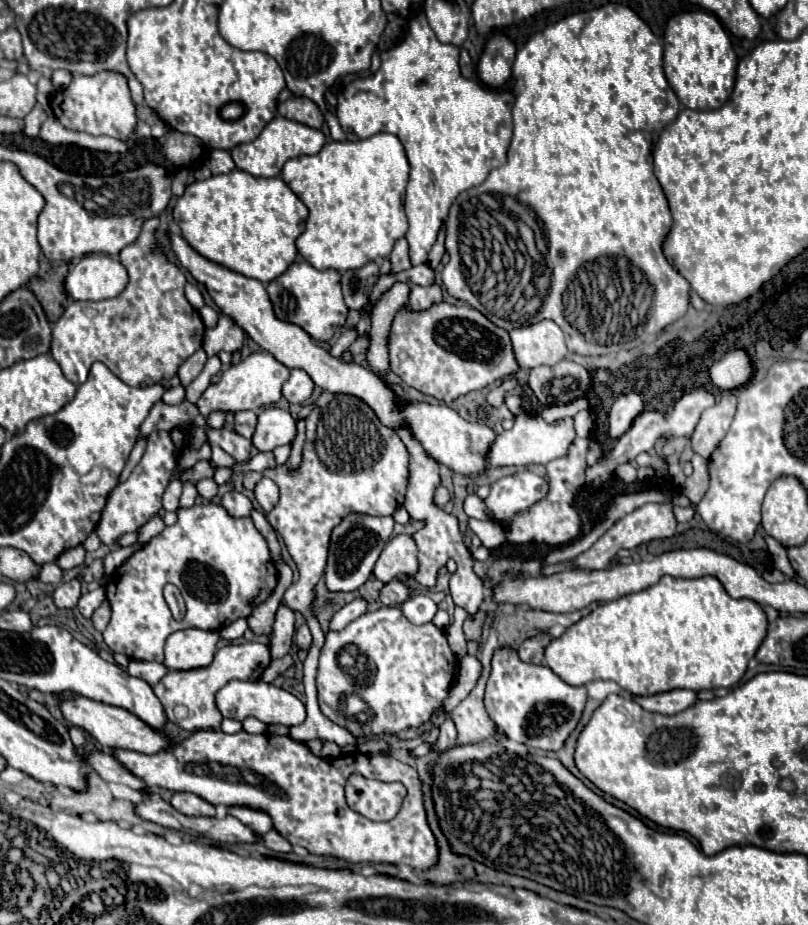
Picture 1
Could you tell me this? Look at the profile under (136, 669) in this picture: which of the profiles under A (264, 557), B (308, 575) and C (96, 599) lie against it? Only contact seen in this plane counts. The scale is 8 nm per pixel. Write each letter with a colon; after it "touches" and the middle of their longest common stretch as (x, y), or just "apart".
A: touches (146, 660)
B: apart
C: apart

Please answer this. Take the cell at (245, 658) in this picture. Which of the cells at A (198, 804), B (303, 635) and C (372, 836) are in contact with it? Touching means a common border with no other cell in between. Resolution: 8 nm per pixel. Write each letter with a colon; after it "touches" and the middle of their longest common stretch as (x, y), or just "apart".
A: apart
B: apart
C: touches (206, 729)

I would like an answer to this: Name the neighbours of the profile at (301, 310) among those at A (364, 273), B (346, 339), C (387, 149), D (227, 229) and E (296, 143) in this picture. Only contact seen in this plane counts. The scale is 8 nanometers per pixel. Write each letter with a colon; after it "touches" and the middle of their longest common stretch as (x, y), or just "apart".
A: touches (342, 292)
B: touches (338, 333)
C: touches (320, 269)
D: touches (282, 273)
E: apart

